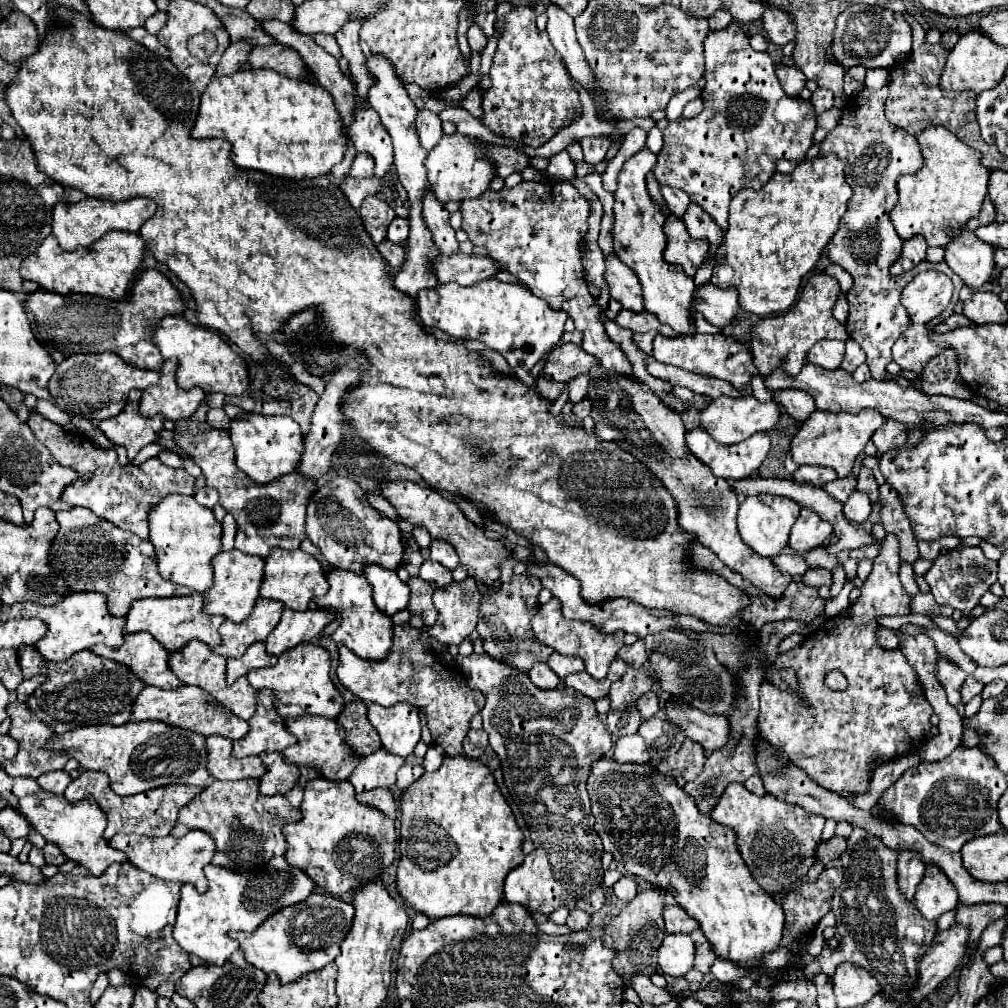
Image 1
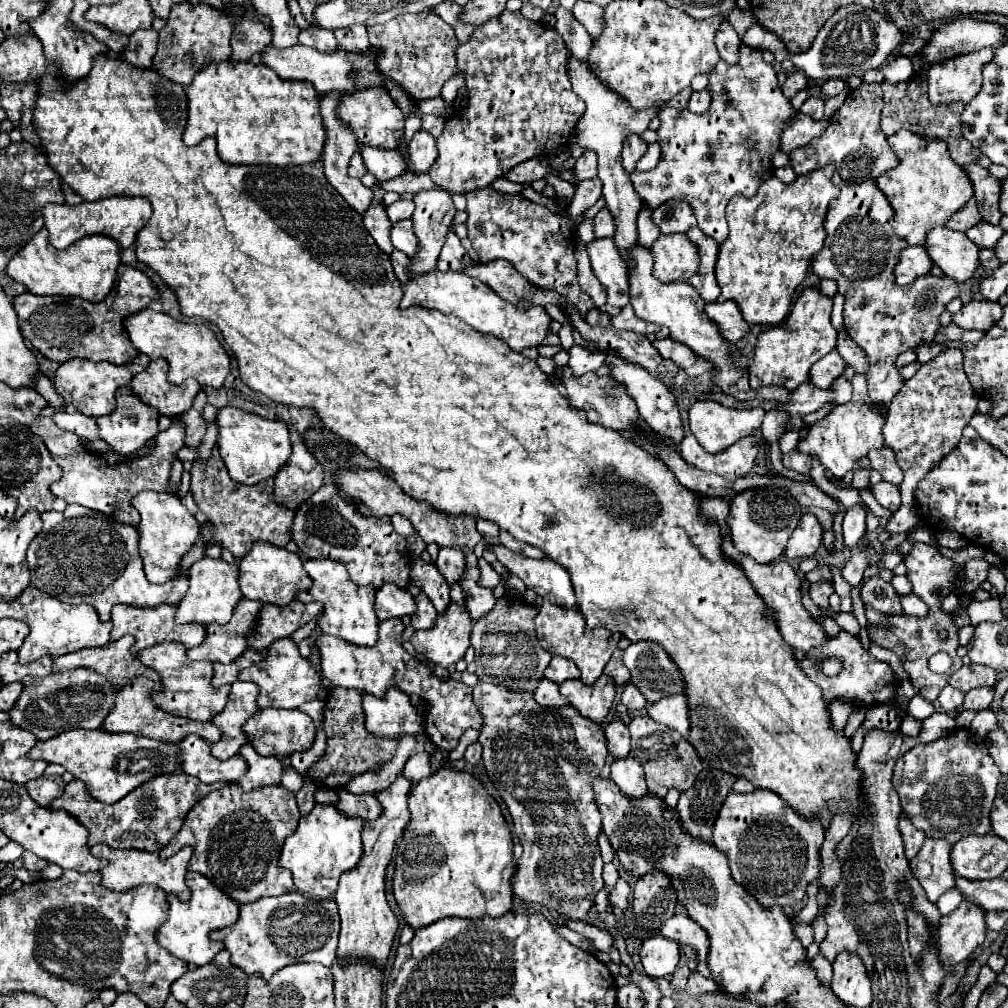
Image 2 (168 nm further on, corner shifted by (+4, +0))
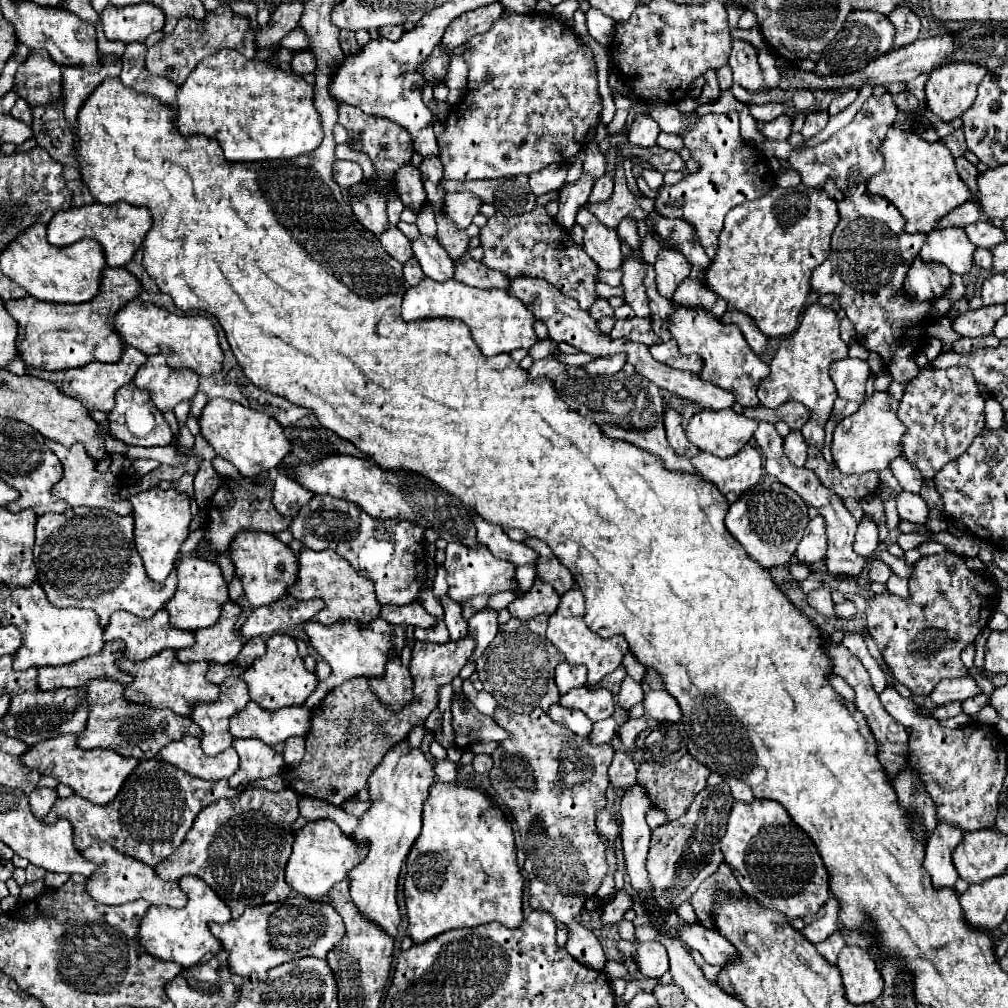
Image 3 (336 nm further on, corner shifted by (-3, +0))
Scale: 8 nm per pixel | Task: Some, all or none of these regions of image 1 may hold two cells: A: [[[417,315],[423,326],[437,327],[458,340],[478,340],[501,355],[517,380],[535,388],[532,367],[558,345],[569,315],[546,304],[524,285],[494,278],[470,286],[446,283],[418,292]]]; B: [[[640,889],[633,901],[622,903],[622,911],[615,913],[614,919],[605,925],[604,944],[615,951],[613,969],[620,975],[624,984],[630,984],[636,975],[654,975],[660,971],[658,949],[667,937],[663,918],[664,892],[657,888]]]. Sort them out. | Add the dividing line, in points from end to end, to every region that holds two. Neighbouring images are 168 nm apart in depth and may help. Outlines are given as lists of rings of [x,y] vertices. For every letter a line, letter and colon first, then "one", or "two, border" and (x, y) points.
A: one
B: one

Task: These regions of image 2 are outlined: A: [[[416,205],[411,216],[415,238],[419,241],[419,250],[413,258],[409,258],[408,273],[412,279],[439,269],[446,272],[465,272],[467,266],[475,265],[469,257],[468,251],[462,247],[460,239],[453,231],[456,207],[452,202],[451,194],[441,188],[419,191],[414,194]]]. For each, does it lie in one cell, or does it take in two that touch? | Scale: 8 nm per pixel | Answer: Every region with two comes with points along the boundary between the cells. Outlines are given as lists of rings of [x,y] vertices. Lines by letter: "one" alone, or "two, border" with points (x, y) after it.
A: two, border (452, 231), (450, 230), (446, 234), (439, 250), (439, 255), (436, 259), (437, 267)

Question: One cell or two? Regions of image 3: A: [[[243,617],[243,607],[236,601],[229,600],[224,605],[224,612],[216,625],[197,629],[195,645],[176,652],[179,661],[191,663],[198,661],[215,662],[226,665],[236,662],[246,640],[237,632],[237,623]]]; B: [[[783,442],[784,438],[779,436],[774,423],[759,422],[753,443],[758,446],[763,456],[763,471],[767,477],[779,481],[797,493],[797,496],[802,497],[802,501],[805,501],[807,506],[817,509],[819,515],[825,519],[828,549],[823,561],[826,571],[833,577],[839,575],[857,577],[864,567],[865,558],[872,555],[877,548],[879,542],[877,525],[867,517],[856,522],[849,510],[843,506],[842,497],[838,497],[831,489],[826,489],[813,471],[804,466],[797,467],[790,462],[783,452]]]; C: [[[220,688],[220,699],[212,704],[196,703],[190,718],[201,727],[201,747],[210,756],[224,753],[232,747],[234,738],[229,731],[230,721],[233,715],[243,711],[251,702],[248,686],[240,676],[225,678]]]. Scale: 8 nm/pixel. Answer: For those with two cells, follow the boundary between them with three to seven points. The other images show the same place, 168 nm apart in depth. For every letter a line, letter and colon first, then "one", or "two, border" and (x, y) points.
A: one
B: two, border (858, 522), (851, 545), (864, 558)
C: one

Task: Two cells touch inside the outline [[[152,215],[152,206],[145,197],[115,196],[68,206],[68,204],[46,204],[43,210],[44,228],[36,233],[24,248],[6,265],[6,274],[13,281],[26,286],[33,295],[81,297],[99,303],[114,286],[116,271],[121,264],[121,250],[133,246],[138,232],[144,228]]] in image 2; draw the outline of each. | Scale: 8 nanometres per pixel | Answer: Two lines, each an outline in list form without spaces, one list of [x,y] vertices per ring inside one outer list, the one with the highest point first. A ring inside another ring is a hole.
[[[115,196],[68,206],[68,204],[46,204],[43,210],[44,228],[48,230],[50,244],[65,249],[75,241],[89,236],[106,236],[114,239],[120,250],[133,246],[138,232],[144,228],[152,215],[152,206],[145,197]]]
[[[42,228],[10,258],[6,274],[13,281],[25,285],[27,292],[33,295],[81,297],[88,302],[99,303],[110,294],[120,264],[120,247],[110,237],[89,236],[65,249],[58,249],[50,244],[48,230]]]

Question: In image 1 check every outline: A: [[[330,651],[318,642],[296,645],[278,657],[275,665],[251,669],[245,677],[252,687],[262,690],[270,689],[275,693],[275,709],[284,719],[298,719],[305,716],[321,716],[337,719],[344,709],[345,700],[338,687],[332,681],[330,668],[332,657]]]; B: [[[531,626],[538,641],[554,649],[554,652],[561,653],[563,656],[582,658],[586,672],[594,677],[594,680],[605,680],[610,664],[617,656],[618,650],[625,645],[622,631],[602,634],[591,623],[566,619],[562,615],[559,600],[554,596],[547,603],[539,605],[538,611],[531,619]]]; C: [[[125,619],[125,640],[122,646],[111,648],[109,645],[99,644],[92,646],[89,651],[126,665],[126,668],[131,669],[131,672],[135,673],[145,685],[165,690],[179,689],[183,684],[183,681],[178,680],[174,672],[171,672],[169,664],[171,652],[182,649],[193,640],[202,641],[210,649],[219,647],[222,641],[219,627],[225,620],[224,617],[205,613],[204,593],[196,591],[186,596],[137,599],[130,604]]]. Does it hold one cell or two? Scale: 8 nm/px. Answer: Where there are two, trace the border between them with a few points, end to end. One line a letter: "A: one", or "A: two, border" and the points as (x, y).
A: one
B: one
C: two, border (125, 635), (130, 632), (147, 631), (170, 652)

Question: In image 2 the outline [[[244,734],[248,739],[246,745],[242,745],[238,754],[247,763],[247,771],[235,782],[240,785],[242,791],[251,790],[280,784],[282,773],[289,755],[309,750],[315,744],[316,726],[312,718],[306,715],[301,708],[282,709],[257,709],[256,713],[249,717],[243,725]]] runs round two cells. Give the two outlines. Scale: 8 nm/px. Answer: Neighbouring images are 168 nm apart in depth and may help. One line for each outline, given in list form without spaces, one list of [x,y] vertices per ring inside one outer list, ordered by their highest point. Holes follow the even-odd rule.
[[[301,708],[282,710],[282,709],[257,709],[256,713],[249,717],[243,725],[244,734],[256,749],[263,756],[274,756],[288,760],[293,753],[309,750],[315,744],[316,726],[312,718],[306,715]]]
[[[251,743],[242,745],[237,755],[243,757],[247,763],[245,775],[235,781],[242,791],[250,792],[257,788],[280,784],[286,766],[284,759],[263,756],[252,747]]]

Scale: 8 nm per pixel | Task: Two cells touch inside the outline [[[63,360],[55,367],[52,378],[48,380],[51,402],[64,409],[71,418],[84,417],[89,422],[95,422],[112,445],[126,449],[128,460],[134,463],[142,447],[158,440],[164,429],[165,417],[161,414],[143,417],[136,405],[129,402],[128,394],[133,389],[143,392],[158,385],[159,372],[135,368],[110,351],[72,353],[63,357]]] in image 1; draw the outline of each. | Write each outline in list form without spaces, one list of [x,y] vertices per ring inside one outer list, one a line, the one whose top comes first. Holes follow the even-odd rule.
[[[110,351],[72,353],[63,357],[63,360],[48,380],[50,400],[56,407],[64,409],[69,417],[84,417],[89,422],[97,423],[118,415],[129,402],[130,391],[137,389],[143,392],[158,385],[160,379],[159,372],[135,368]]]
[[[127,402],[121,413],[96,424],[112,445],[126,449],[128,460],[134,463],[142,447],[158,440],[164,429],[164,420],[161,414],[143,417],[134,403]]]

